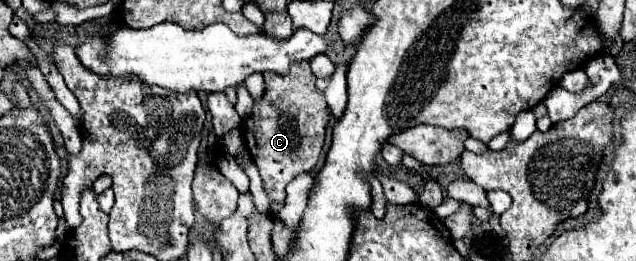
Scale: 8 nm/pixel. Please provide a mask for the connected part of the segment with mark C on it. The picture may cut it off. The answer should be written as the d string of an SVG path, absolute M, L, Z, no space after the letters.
M310 63L292 67L288 75L264 73L264 81L264 95L254 101L250 117L242 121L242 137L260 171L264 191L268 193L270 201L280 203L284 201L284 187L300 173L308 173L316 167L324 147L330 113L322 91L314 87L316 77L312 75Z

